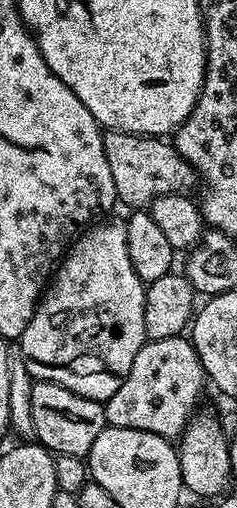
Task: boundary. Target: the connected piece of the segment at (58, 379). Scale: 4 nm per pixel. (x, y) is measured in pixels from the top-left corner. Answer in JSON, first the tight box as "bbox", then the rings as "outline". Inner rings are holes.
{"bbox":[17,220,149,403],"outline":[[[107,220],[96,221],[90,228],[84,229],[61,259],[63,290],[67,293],[63,302],[67,306],[36,305],[33,320],[29,320],[29,328],[25,328],[25,332],[17,339],[17,350],[23,356],[25,368],[31,371],[32,379],[61,384],[83,398],[106,403],[113,392],[121,388],[125,376],[129,376],[129,368],[133,368],[137,352],[141,352],[149,339],[145,332],[147,288],[141,276],[137,276],[133,260],[129,260],[127,223],[123,220],[103,221]]]}

